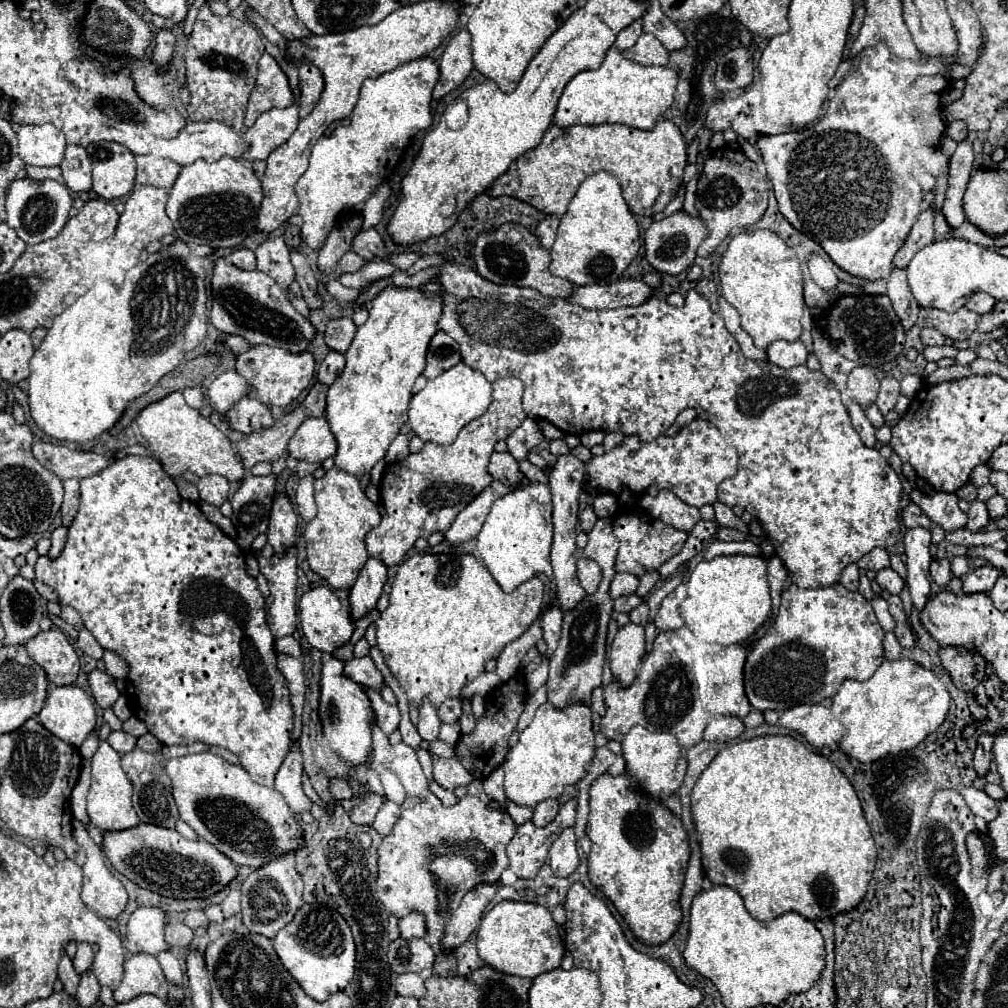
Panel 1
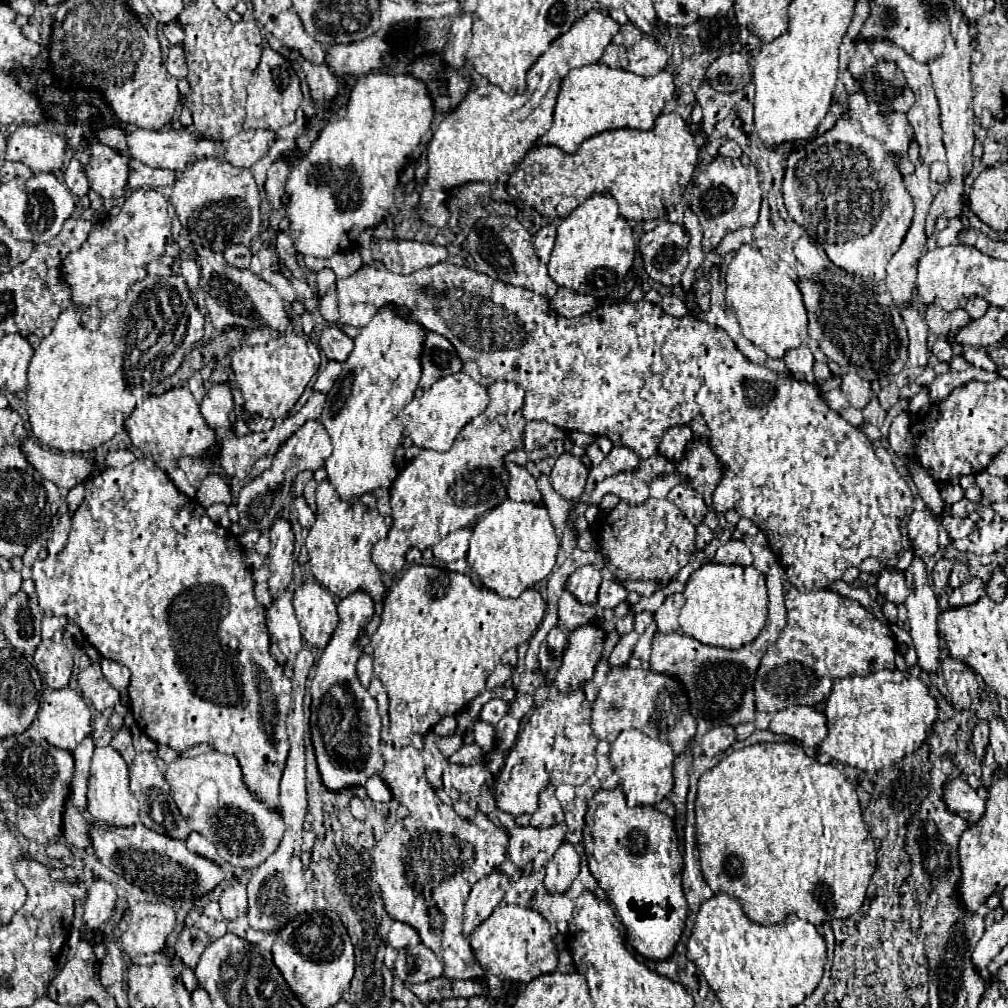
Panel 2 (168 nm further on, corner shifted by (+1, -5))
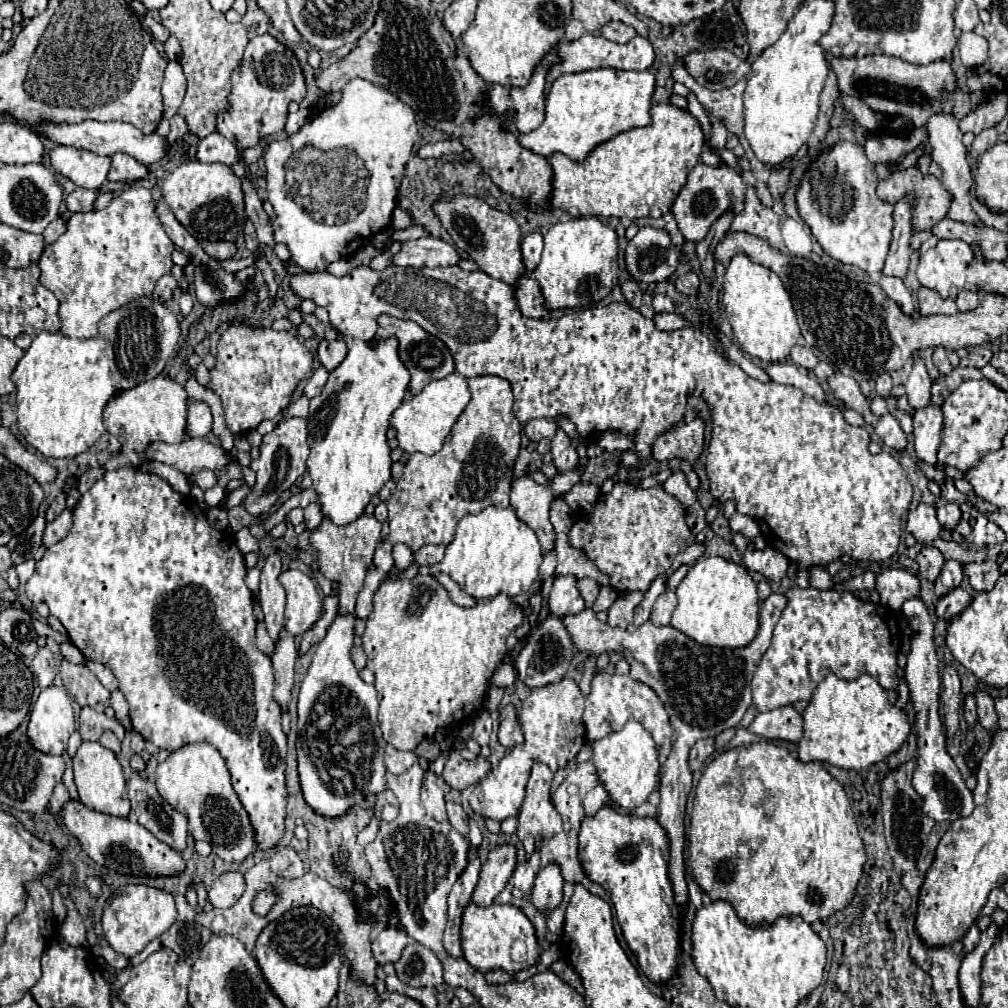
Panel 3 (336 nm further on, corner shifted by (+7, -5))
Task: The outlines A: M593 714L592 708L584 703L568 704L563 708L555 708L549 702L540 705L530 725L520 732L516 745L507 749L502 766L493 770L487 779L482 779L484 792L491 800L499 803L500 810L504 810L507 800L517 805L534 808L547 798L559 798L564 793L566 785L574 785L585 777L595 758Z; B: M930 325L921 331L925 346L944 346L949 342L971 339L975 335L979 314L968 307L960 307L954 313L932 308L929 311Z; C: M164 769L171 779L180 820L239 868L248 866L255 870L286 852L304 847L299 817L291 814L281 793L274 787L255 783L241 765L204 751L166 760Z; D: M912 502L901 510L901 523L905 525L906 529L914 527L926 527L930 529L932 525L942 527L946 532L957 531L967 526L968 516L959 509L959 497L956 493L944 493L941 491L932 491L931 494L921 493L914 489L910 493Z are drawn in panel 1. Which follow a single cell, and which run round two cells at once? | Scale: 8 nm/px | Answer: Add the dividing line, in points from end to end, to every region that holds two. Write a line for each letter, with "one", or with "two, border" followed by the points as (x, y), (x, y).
A: two, border (502, 765), (503, 791), (508, 799)
B: two, border (930, 325), (936, 328), (947, 341)
C: one
D: two, border (912, 502), (928, 516), (932, 524)

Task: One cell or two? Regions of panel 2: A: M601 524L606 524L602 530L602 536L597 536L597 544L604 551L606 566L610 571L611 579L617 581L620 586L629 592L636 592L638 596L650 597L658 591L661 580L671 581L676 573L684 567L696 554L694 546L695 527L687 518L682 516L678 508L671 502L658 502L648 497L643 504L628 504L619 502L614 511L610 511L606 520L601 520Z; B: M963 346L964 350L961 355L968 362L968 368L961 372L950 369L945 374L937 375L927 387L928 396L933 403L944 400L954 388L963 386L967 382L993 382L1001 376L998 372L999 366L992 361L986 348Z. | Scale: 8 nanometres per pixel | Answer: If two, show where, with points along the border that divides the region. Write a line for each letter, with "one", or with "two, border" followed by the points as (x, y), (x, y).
A: two, border (617, 581), (652, 579), (657, 584)
B: two, border (968, 365), (980, 367), (988, 371), (997, 371)

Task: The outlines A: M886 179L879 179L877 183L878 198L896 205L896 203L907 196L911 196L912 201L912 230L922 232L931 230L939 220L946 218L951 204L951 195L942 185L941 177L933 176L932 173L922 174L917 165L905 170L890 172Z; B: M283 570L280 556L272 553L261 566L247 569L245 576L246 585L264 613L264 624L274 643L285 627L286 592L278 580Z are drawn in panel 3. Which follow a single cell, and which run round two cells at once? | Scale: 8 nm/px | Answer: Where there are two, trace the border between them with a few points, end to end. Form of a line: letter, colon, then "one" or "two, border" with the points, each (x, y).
A: one
B: two, border (260, 566), (258, 583), (258, 599)

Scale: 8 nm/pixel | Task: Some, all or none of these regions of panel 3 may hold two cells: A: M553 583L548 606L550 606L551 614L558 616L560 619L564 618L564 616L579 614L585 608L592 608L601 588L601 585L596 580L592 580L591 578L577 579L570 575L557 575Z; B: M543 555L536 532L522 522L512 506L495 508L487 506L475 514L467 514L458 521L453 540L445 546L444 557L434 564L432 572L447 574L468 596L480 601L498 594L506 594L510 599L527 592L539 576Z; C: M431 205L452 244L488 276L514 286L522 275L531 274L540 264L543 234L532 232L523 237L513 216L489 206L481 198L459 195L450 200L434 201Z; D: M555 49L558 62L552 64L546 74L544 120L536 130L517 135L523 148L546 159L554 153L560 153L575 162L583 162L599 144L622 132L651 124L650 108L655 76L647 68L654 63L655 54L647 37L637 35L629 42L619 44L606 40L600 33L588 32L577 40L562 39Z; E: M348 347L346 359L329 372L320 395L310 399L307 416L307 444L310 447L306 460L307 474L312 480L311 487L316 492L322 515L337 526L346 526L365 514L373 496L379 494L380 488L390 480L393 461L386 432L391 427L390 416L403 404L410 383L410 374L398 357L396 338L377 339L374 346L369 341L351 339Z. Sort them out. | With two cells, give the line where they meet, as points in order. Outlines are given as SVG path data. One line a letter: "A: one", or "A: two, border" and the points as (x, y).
A: two, border (577, 579), (576, 589), (586, 607)
B: one
C: two, border (523, 237), (520, 240), (520, 253), (526, 273)
D: two, border (646, 70), (597, 67), (583, 71), (563, 73), (551, 84), (547, 93)
E: one

